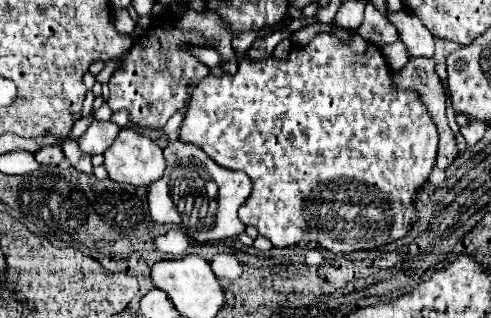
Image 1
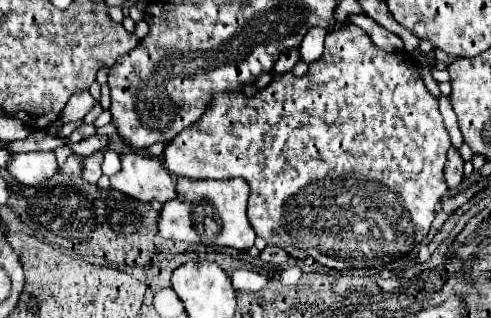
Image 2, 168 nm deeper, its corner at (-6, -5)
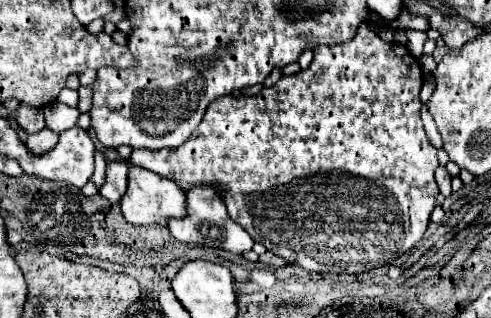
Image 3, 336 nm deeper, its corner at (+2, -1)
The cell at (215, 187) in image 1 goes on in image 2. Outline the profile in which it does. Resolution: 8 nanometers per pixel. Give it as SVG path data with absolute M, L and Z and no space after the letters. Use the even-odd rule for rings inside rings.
M176 177L176 197L164 203L158 219L158 231L164 239L224 245L234 249L250 249L256 233L246 219L250 187L244 179L190 179Z

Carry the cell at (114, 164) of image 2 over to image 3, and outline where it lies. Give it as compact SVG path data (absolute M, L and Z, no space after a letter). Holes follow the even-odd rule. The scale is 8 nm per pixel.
M114 161L106 165L106 183L100 189L100 195L110 203L122 203L122 197L128 187L128 167L124 161Z

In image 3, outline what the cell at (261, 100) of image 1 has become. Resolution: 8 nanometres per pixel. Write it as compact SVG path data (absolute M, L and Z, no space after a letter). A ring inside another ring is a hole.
M360 25L356 37L348 41L348 45L334 45L334 47L320 45L320 49L314 49L314 59L308 69L296 75L290 75L290 77L282 77L276 85L264 87L260 93L252 97L228 95L228 97L220 97L212 101L196 133L192 133L192 137L184 145L180 145L180 149L160 149L160 151L134 149L128 157L128 163L132 167L142 167L148 171L172 171L174 181L184 181L184 191L196 185L214 187L222 195L228 215L238 225L252 227L254 241L258 241L258 237L292 237L288 239L288 245L286 241L260 241L270 253L280 255L290 265L300 265L302 269L314 271L314 273L328 271L328 273L357 275L359 272L370 270L371 267L380 269L380 265L388 265L388 261L404 261L402 257L410 253L410 249L422 239L430 223L430 213L436 206L439 189L434 181L434 171L438 167L438 157L436 157L436 149L428 143L428 137L420 121L420 107L422 107L420 89L422 89L422 67L418 59L404 45L382 41L370 29L370 25ZM342 261L358 261L358 265L354 265L354 269L350 265L350 271L346 265L346 271L344 271Z

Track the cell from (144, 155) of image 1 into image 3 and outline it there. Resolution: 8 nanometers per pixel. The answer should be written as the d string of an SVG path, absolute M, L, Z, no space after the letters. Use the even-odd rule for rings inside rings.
M130 169L128 171L128 193L122 201L122 213L124 219L132 225L166 225L168 219L180 219L186 217L186 193L176 187L166 177L160 177L156 173L148 173L148 169Z

